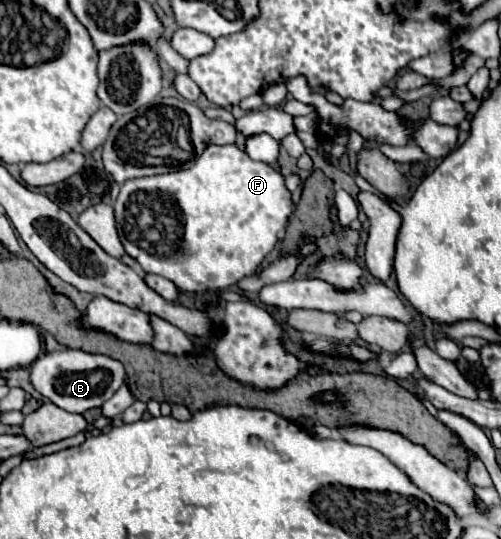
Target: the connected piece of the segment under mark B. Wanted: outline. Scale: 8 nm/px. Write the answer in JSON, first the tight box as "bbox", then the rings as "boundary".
{"bbox":[30,349,124,413],"boundary":[[[66,349],[42,353],[30,365],[30,379],[36,391],[40,391],[40,395],[50,399],[54,405],[70,413],[84,413],[92,407],[102,407],[102,403],[118,391],[118,387],[124,383],[124,367],[118,359],[108,355],[92,355],[86,351]]]}

